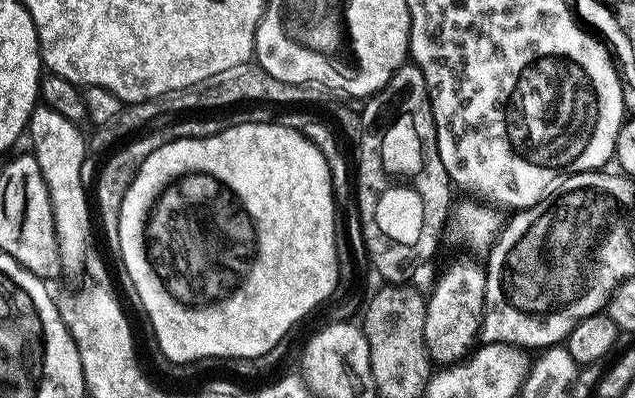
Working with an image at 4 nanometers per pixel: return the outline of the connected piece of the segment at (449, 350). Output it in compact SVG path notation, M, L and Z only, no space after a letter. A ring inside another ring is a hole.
M458 261L442 273L442 278L428 293L424 339L431 362L449 367L465 358L475 348L482 331L482 313L486 309L486 271L481 264Z

